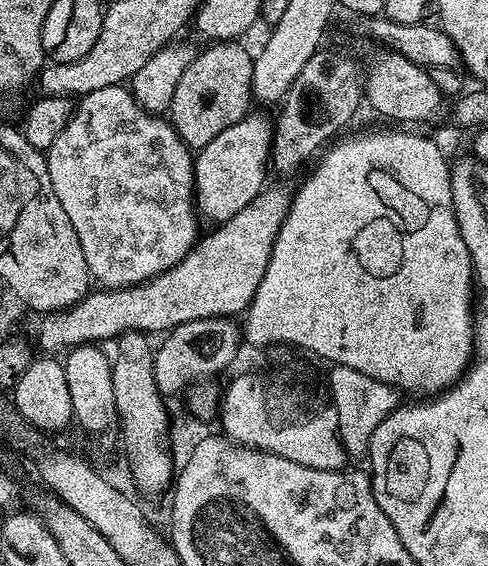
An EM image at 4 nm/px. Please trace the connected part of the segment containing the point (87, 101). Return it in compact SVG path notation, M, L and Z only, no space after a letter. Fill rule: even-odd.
M116 84L115 86L103 86L103 90L95 90L80 97L76 101L73 117L67 122L67 126L51 142L47 150L45 161L51 174L51 186L63 202L63 210L67 210L67 218L71 218L71 226L75 226L75 234L79 234L79 246L83 246L83 258L87 258L89 275L94 281L97 280L102 289L131 288L135 284L142 284L153 276L158 276L161 272L166 272L171 266L175 266L188 253L193 251L194 244L199 239L197 232L197 220L199 213L195 207L195 193L193 190L193 161L194 153L179 138L179 134L173 129L173 125L168 119L160 115L153 115L146 112L138 104L133 93L128 87Z

